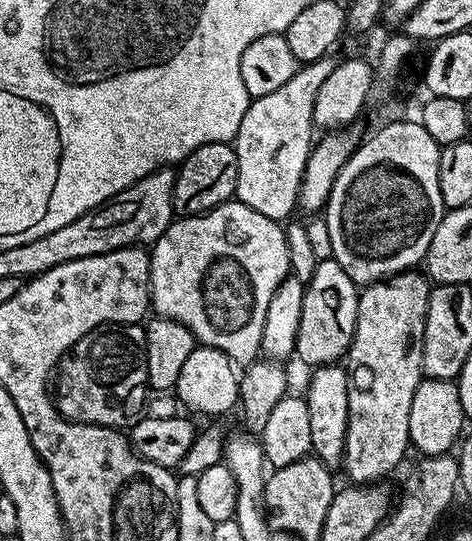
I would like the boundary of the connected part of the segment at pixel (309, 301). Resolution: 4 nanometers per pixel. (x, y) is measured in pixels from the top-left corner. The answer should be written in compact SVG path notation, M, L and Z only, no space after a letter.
M323 259L316 265L316 273L312 273L310 282L306 284L306 292L304 293L304 301L302 302L302 308L300 309L300 329L296 333L296 349L294 350L294 355L296 359L299 359L302 363L307 363L310 369L315 367L325 367L327 365L334 365L339 362L338 359L347 354L354 340L354 330L356 329L356 313L358 312L358 296L360 294L359 284L352 281L352 277L348 277L348 273L344 273L344 269L340 269L340 265L335 259Z

